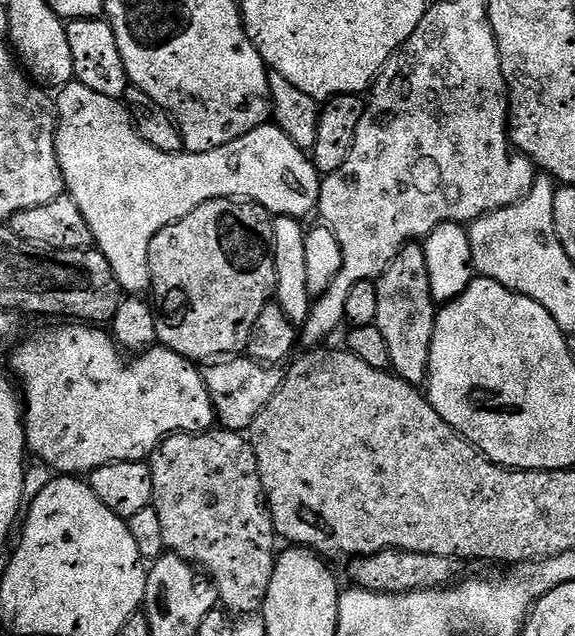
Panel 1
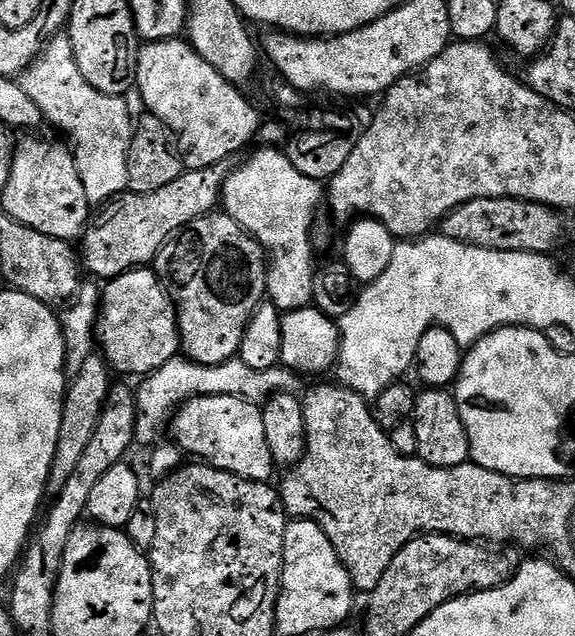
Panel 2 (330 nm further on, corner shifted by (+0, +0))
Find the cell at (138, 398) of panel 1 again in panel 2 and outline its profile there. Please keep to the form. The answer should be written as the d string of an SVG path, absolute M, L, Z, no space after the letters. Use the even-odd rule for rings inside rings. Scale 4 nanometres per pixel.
M225 394L223 396L193 396L190 400L185 400L176 409L171 421L170 436L171 443L180 447L181 453L190 455L192 458L199 458L205 464L211 464L213 468L221 468L235 476L241 476L247 480L258 480L261 482L271 481L274 465L270 446L266 446L266 429L262 422L260 413L261 405L245 397L235 394Z

